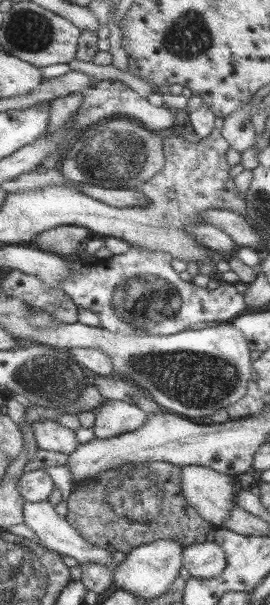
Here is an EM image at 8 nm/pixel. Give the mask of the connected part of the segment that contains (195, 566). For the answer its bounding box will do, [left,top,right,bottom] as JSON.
[183,542,226,578]

